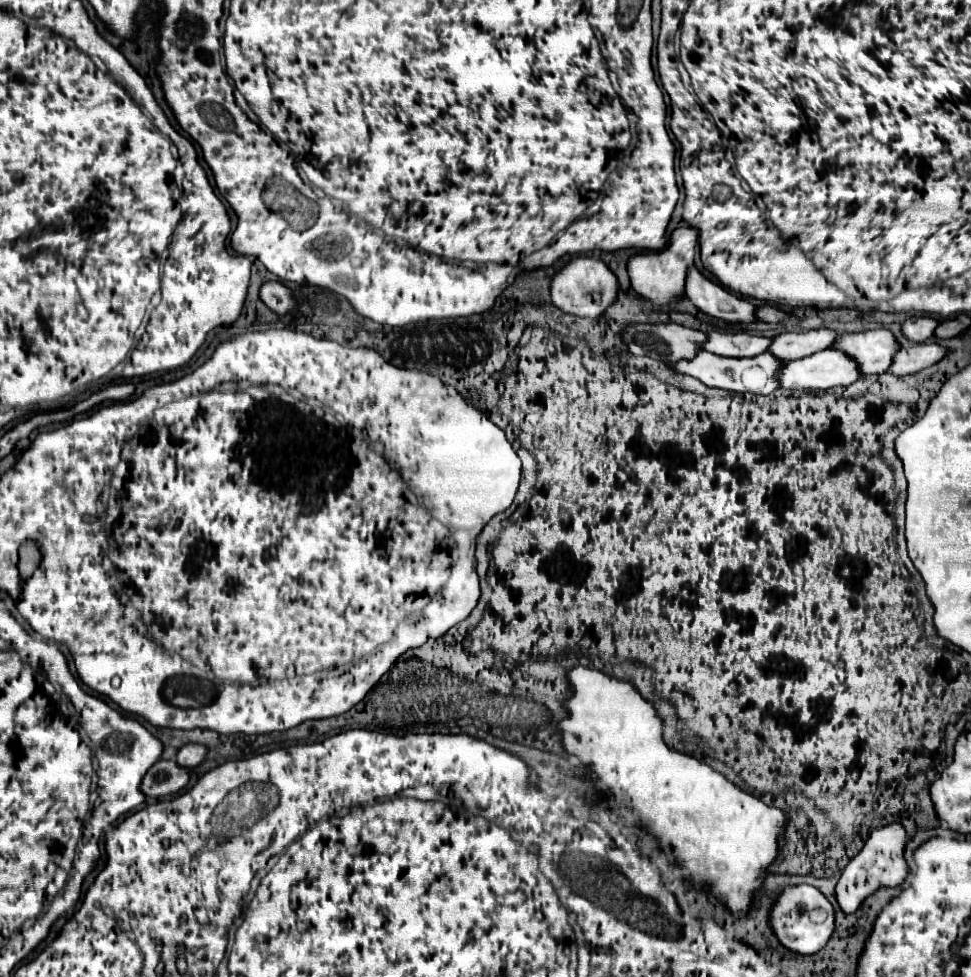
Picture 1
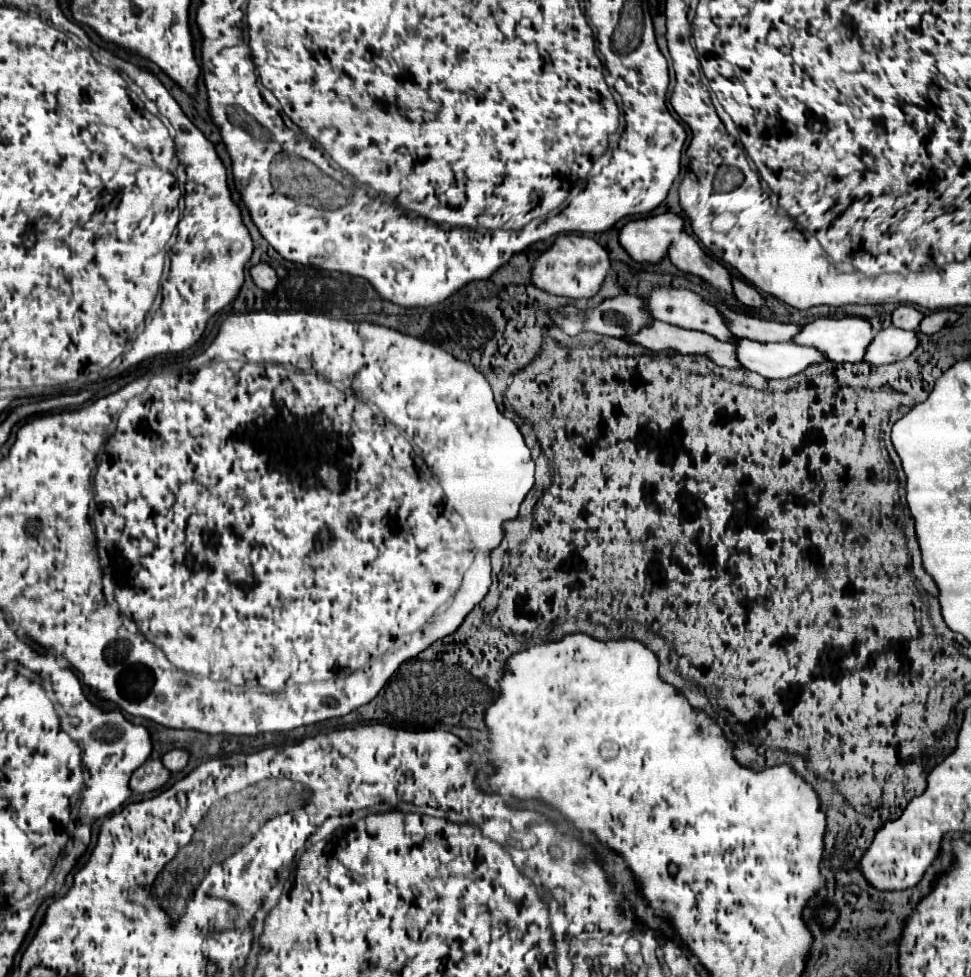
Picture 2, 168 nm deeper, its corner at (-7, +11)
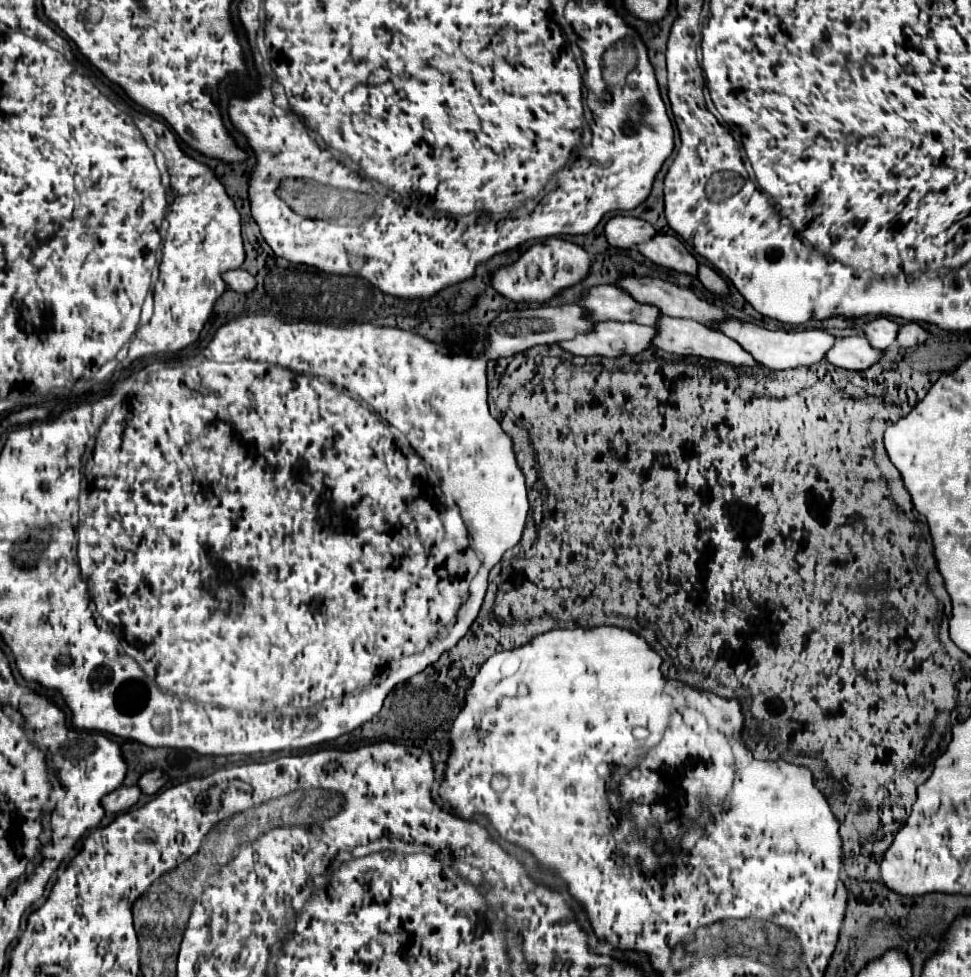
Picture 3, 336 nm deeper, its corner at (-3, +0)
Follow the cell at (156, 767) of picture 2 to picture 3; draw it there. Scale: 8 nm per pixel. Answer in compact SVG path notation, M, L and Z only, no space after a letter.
M118 787L116 791L108 793L100 805L104 807L106 813L120 813L120 811L128 811L138 799L140 799L140 789L134 787Z

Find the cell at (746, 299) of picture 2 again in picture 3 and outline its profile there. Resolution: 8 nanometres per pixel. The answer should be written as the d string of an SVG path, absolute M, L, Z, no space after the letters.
M700 265L696 277L698 277L698 281L700 281L708 291L712 291L712 293L716 293L716 295L728 295L728 285L726 285L726 281L724 281L712 267Z

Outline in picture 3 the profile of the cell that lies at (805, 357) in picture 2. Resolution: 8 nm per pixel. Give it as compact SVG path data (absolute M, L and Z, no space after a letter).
M660 315L658 323L654 325L654 329L656 329L656 337L652 339L652 345L656 349L666 351L666 353L698 355L698 357L706 357L706 359L724 361L724 363L730 363L730 365L748 365L748 367L756 367L758 365L756 361L752 361L752 357L748 357L748 353L744 353L744 349L740 349L740 345L736 345L736 341L724 337L722 333L712 333L712 329L704 327L698 321Z

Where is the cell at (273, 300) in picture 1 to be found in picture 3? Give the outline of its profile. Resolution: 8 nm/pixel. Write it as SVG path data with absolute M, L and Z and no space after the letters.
M244 269L226 271L222 275L222 281L228 285L228 289L238 291L238 293L248 293L248 291L254 289L254 277L248 271L244 271Z

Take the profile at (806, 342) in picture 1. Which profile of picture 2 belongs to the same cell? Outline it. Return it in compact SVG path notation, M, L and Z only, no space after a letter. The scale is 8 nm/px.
M718 304L718 308L722 308L724 314L728 314L728 320L732 322L732 332L736 332L736 336L740 338L752 338L756 342L792 342L792 338L800 334L798 324L784 324L738 314L722 304Z

